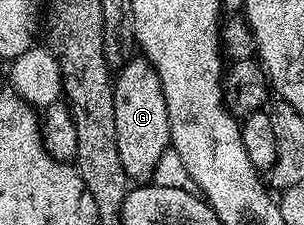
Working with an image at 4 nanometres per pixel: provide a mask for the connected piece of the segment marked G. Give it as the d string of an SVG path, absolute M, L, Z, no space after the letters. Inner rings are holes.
M133 56L126 64L118 67L113 85L117 156L121 156L121 168L125 168L128 179L150 179L157 168L157 162L171 146L171 125L161 80L146 58Z

